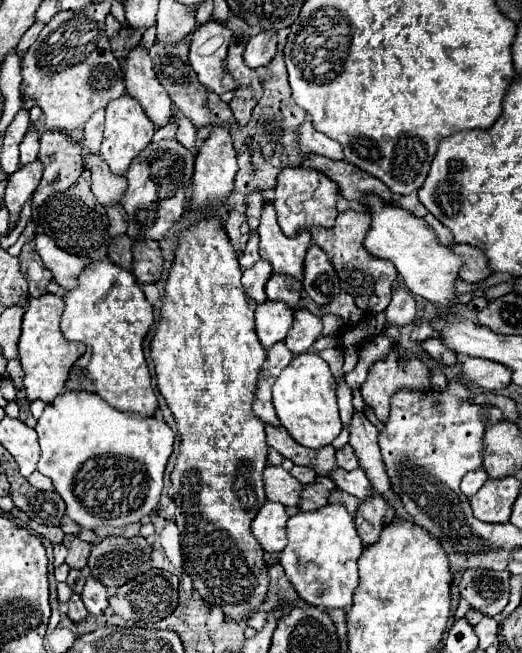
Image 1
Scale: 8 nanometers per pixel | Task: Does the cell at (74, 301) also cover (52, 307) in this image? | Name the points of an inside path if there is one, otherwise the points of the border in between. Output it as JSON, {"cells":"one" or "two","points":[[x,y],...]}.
{"cells":"two","points":[[61,294],[64,300],[64,312],[60,323],[61,332],[63,332],[63,336],[67,340],[85,343],[86,350],[81,356]]}

